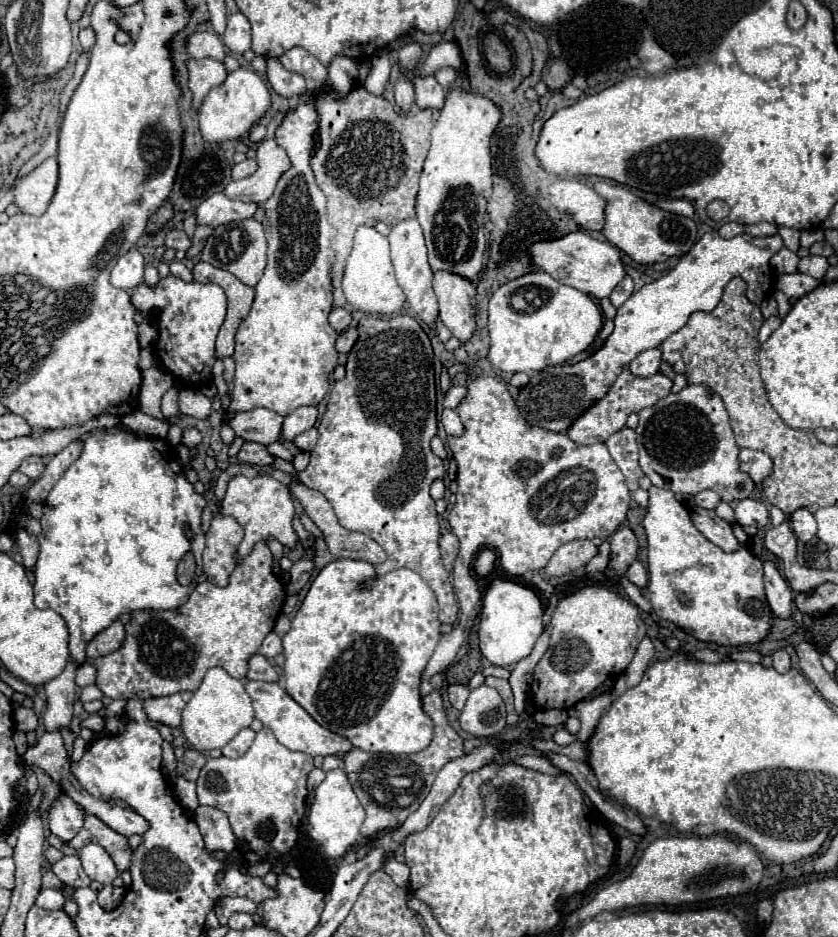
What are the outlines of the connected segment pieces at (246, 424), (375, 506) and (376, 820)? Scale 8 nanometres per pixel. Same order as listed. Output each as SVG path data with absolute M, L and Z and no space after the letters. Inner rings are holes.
M255 408L249 412L237 412L235 418L229 420L229 424L235 430L235 434L245 440L271 444L279 440L283 416L267 408Z
M363 316L357 330L359 338L351 348L345 366L347 376L341 382L335 382L327 410L319 424L319 442L311 450L309 466L297 476L305 486L319 490L331 502L343 528L367 534L387 552L387 562L375 566L377 576L383 576L395 568L409 568L417 572L437 596L441 610L439 620L443 624L455 624L459 602L455 598L449 572L441 560L439 518L435 512L435 502L429 496L429 486L433 480L443 478L445 474L443 460L435 456L429 446L431 438L437 434L433 348L423 328L411 316ZM389 422L401 422L399 430L395 430Z
M431 692L423 696L423 710L433 720L433 740L425 750L411 756L393 756L393 754L371 754L359 748L351 748L343 756L343 768L347 772L347 778L367 812L367 818L361 826L361 834L365 840L375 838L385 830L399 828L403 820L409 814L413 814L419 808L419 804L425 800L435 780L435 774L453 758L463 756L463 740L447 724L441 694Z

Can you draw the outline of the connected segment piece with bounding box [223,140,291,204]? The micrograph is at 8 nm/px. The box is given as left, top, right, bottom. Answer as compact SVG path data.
M263 140L257 146L257 162L257 172L243 180L231 180L223 190L225 196L231 200L263 204L273 194L279 176L291 166L285 150L279 148L275 140Z

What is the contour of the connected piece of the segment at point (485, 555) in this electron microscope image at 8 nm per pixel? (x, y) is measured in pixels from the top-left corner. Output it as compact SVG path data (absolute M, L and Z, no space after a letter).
M487 548L487 550L479 552L479 556L475 560L475 572L479 576L489 576L493 572L493 568L495 568L493 564L495 564L495 552Z

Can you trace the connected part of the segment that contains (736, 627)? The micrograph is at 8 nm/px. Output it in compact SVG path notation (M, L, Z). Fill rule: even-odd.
M655 486L649 488L649 504L647 504L647 514L643 518L643 528L647 534L649 570L645 596L649 598L653 612L659 618L669 620L683 630L693 632L693 636L703 642L717 642L723 646L757 644L767 636L773 614L765 600L765 590L763 590L763 562L757 556L753 556L747 548L741 548L731 554L723 552L693 526L689 518L689 508L681 504L671 490L661 490Z

